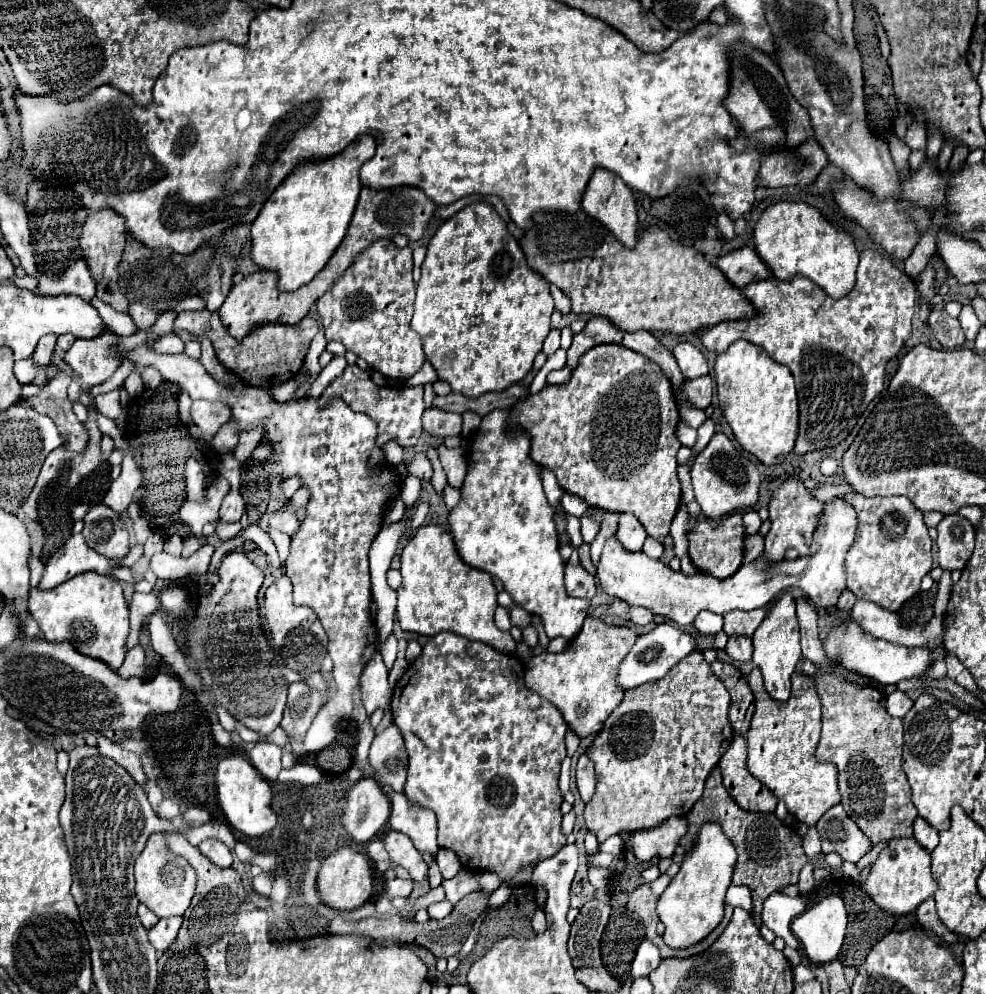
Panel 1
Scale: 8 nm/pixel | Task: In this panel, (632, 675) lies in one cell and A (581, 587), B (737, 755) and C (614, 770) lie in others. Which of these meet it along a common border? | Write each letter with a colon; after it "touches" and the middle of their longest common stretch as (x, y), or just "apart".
A: apart
B: apart
C: touches (665, 674)

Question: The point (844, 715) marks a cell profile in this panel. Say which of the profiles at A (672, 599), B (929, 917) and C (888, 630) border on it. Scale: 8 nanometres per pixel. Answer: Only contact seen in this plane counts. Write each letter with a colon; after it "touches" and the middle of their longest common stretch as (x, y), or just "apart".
A: touches (809, 601)
B: apart
C: apart

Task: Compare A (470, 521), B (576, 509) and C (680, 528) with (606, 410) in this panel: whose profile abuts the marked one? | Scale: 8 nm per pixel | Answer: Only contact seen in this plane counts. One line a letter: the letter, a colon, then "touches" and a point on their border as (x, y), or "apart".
A: touches (528, 438)
B: touches (578, 497)
C: touches (672, 520)

